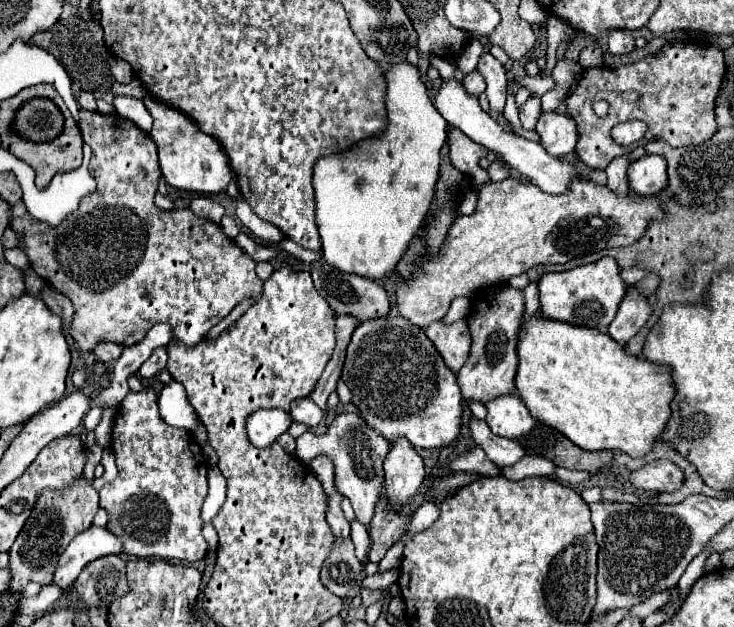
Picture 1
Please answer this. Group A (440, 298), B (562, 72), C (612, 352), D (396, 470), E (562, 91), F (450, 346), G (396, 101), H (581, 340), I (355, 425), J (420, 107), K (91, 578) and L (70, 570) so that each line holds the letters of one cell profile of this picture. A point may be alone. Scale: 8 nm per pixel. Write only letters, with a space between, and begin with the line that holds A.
A
B E
C H
D
F
G J
I
K
L

